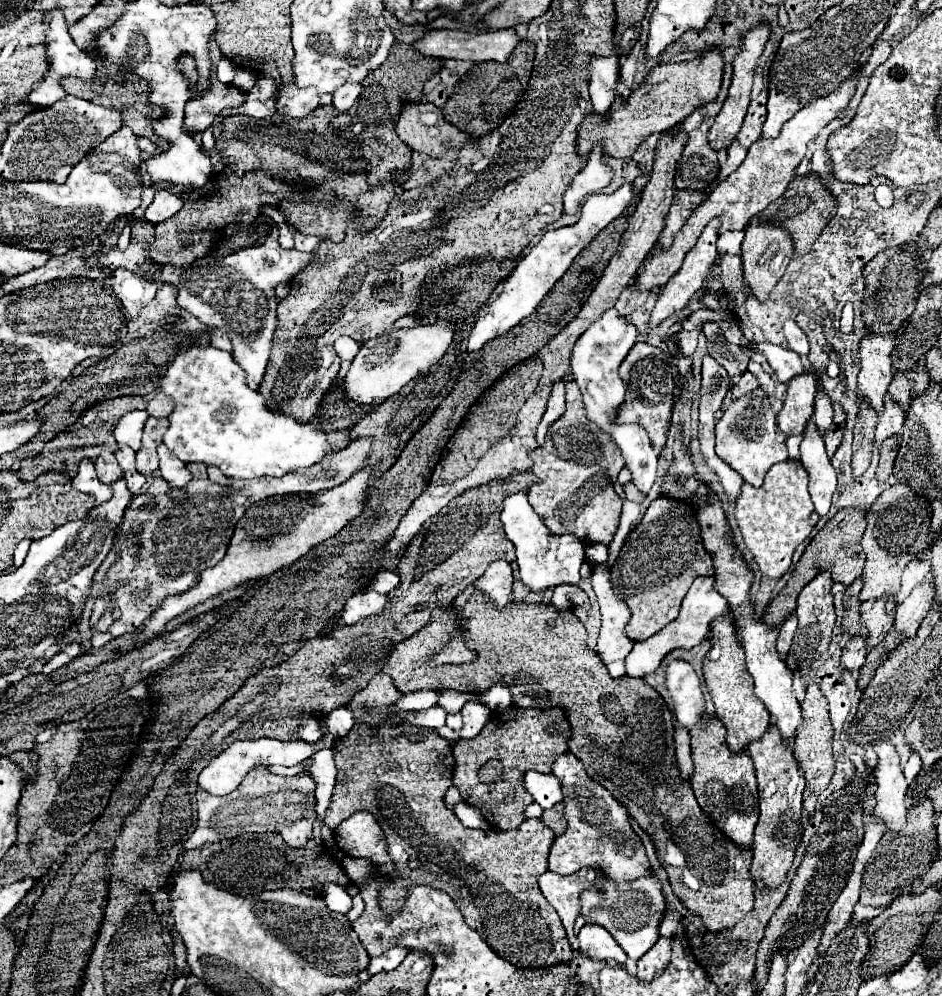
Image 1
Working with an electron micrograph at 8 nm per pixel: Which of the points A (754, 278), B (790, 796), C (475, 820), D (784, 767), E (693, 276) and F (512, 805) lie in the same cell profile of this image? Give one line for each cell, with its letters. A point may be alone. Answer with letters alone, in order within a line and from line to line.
A
B D
C
E
F

